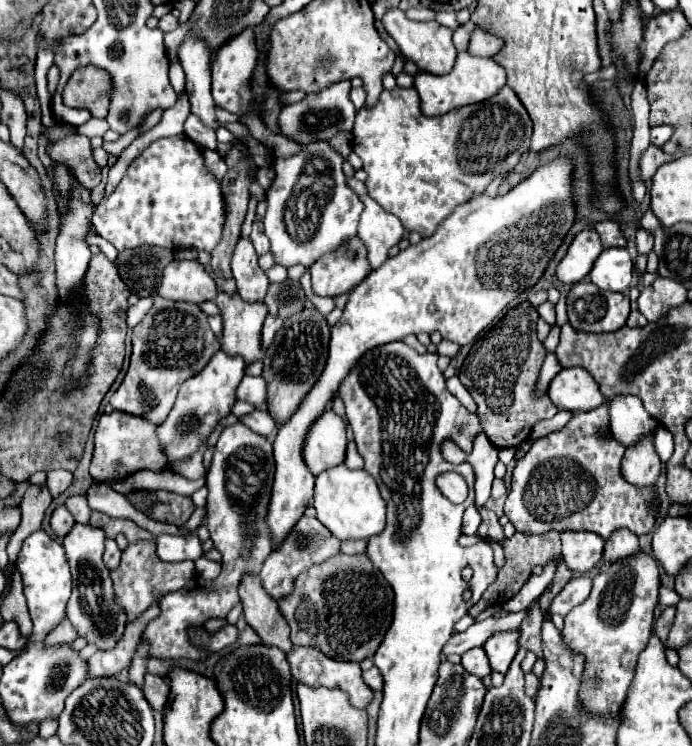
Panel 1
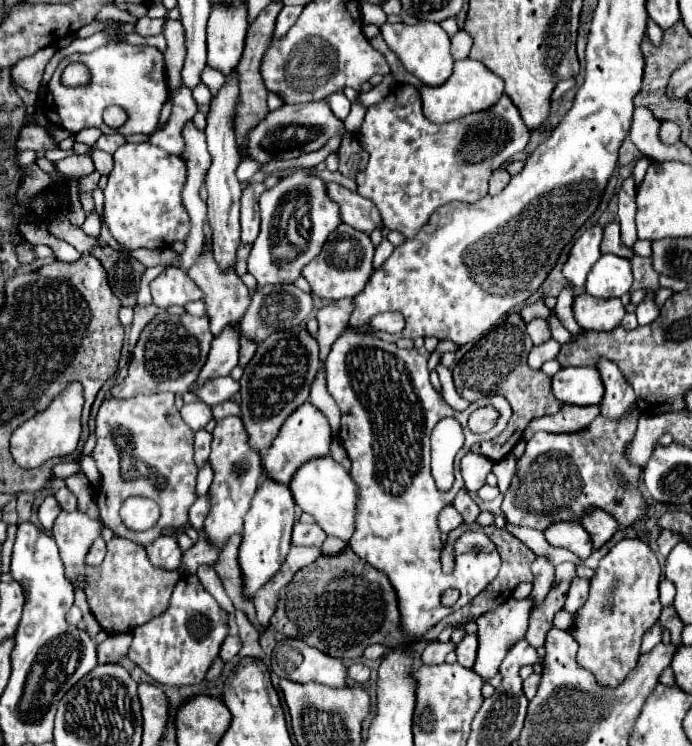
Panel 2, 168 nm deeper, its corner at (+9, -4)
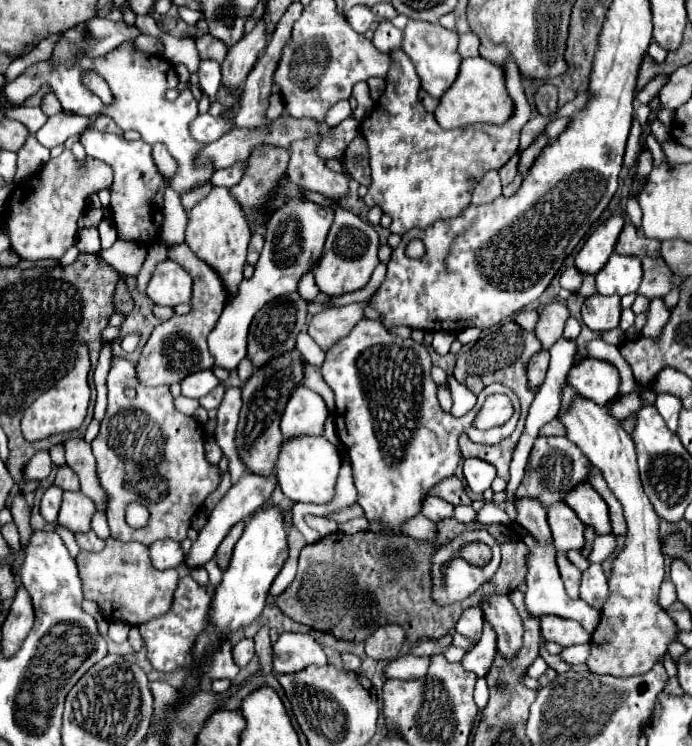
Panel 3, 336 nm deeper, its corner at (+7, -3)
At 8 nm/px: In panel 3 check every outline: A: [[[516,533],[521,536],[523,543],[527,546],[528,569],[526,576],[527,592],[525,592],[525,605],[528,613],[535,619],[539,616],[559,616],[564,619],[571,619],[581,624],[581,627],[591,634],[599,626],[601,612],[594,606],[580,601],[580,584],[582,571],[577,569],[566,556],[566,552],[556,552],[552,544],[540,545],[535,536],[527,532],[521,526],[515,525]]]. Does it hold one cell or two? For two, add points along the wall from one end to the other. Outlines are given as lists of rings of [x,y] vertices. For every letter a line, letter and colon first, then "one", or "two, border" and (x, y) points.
A: two, border (556, 552), (555, 562), (564, 589), (571, 597), (578, 599)

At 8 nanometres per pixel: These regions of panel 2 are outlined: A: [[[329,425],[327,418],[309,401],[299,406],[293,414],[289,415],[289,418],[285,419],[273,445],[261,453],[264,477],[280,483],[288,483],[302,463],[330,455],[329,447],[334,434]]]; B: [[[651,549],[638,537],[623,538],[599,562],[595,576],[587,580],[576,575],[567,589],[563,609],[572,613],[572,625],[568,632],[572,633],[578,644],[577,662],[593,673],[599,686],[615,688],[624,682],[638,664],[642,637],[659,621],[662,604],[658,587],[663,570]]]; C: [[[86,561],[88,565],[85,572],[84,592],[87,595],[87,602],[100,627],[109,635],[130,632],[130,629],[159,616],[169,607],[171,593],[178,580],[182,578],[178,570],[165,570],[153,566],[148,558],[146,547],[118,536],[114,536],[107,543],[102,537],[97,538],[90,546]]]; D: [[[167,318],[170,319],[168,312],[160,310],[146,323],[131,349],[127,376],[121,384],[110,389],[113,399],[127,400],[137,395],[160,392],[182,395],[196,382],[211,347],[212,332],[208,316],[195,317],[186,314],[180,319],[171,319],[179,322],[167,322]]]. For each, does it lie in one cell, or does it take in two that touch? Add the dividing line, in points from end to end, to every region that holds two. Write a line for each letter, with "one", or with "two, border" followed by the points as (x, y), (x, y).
A: one
B: two, border (590, 580), (586, 600), (572, 613)
C: two, border (106, 543), (106, 551), (102, 561), (95, 566), (87, 565)
D: one

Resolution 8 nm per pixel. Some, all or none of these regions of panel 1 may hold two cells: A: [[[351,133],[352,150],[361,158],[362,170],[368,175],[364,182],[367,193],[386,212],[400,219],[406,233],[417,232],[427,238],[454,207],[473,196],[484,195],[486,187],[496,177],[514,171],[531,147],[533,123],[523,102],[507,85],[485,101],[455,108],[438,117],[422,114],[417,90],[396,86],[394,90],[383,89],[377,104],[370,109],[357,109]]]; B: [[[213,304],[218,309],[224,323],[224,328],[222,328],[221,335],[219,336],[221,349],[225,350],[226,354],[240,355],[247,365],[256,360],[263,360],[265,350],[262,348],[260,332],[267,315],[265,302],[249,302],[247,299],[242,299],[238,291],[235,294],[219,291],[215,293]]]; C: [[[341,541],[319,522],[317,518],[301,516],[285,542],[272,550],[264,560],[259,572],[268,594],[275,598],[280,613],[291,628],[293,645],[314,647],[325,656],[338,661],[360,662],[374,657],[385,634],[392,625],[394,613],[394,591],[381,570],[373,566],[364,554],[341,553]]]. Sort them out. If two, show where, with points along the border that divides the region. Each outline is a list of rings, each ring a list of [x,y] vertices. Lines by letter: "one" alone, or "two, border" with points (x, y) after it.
A: one
B: one
C: two, border (340, 553), (335, 553), (321, 562), (310, 565), (293, 581), (290, 592), (277, 601)

